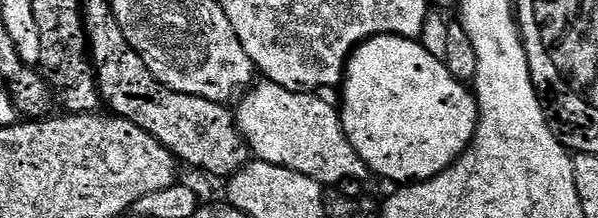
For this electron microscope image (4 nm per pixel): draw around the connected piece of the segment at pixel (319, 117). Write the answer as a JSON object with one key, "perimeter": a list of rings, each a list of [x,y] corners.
{"perimeter":[[[259,80],[238,99],[237,105],[239,130],[258,161],[301,172],[325,188],[335,188],[345,176],[368,177],[367,165],[347,139],[340,111],[318,93],[290,90],[276,82]]]}

